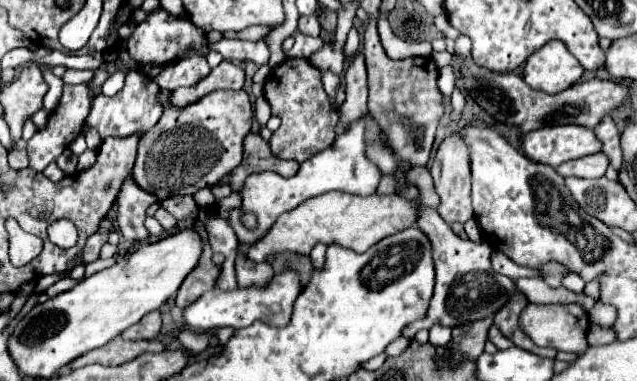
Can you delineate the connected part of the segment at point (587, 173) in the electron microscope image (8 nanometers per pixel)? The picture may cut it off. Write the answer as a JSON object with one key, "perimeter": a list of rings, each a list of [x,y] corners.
{"perimeter":[[[603,153],[587,155],[581,159],[573,159],[567,163],[561,163],[557,167],[557,173],[561,177],[581,177],[581,179],[597,179],[605,175],[605,169],[609,167],[609,161]]]}

